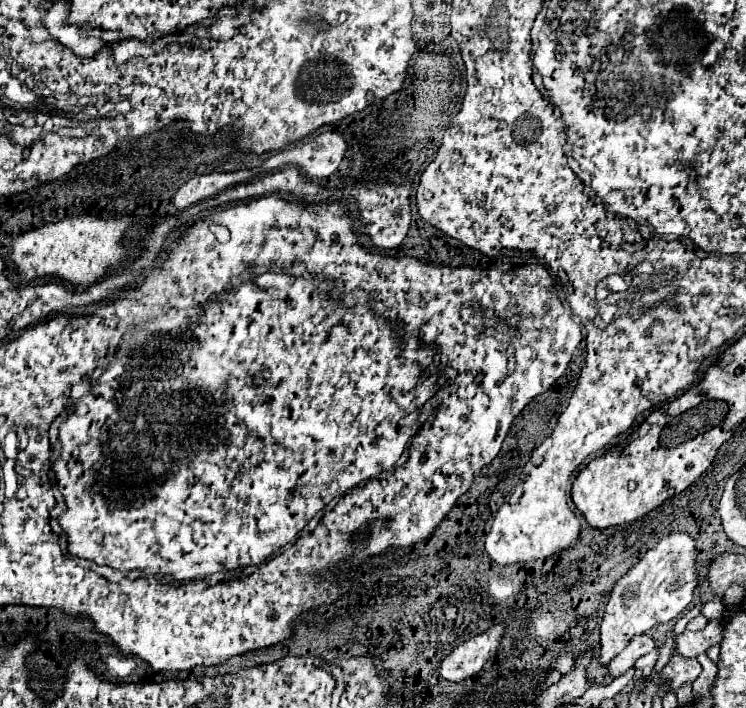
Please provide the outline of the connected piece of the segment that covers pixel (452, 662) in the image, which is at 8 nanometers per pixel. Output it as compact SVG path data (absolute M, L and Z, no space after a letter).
M499 623L489 627L485 633L465 641L447 655L439 667L439 675L447 681L463 681L477 675L483 665L497 653L507 625Z

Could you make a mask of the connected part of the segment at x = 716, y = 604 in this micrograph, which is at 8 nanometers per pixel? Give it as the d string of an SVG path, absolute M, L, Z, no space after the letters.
M719 599L707 601L705 607L701 607L701 613L707 615L707 619L721 619L723 617L723 611L725 611L725 605Z

